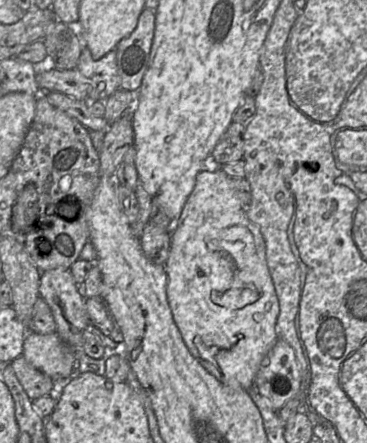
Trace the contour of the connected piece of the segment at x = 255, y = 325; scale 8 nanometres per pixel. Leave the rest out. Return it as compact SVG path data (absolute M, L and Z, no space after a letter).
M221 169L215 171L199 171L194 182L191 193L178 219L174 221L170 233L170 251L164 264L167 274L167 298L172 311L174 322L180 330L183 340L191 354L201 363L201 365L220 381L231 386L238 386L249 390L255 386L255 377L259 367L267 356L276 340L278 339L277 318L279 314L278 298L274 289L266 262L266 245L260 229L246 214L236 191L232 188L231 178Z

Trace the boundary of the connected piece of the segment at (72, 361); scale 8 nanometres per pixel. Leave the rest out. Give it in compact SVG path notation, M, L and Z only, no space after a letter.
M28 332L22 355L28 363L53 381L70 380L76 373L77 352L66 346L57 332L51 334Z

